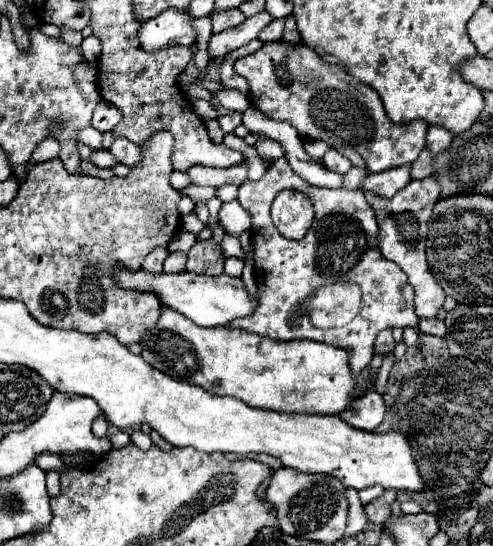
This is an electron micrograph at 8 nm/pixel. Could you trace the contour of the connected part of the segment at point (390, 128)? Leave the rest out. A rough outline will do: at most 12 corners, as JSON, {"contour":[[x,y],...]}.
{"contour":[[306,44],[238,58],[250,102],[370,172],[412,164],[428,124]]}

